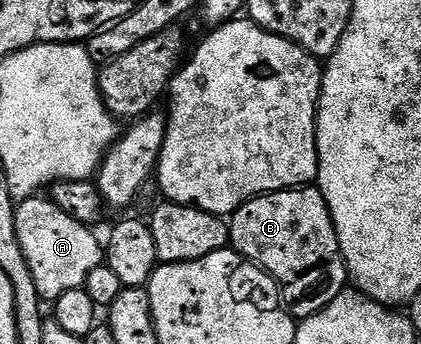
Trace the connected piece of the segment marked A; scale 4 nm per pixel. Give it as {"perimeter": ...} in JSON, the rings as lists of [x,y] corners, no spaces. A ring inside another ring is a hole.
{"perimeter":[[[47,196],[27,197],[16,205],[16,238],[34,277],[34,287],[38,287],[45,302],[54,303],[66,291],[83,289],[86,275],[105,264],[105,246],[92,233],[95,232],[89,226],[70,219]]]}

